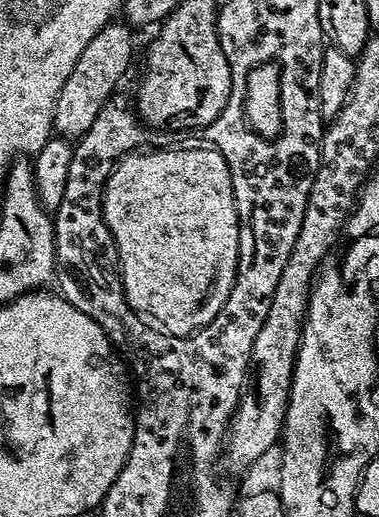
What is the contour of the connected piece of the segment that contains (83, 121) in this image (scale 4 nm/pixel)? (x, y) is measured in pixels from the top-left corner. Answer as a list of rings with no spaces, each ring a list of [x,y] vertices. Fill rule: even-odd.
[[[111,21],[110,25],[103,28],[80,52],[80,60],[76,60],[76,68],[72,68],[68,80],[64,80],[64,88],[60,88],[60,96],[56,100],[54,109],[55,135],[67,140],[77,140],[92,128],[92,120],[100,116],[104,104],[119,89],[118,81],[122,73],[130,66],[130,57],[134,54],[134,38],[131,27],[121,21]]]

